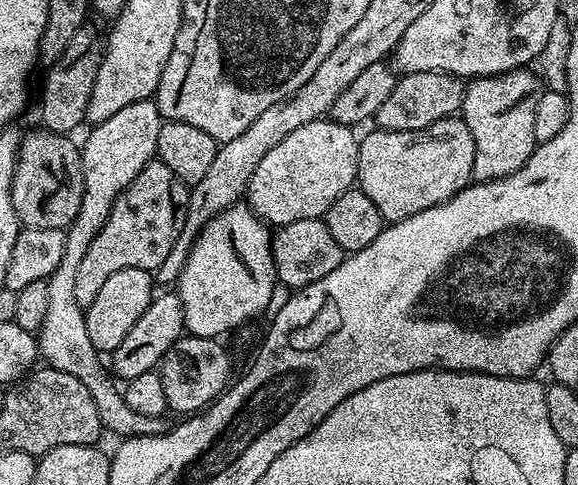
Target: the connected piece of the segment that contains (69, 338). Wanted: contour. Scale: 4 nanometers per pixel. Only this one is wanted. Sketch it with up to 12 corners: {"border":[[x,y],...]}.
{"border":[[136,101],[80,146],[83,203],[36,334],[118,438],[166,432],[127,407],[75,303],[75,271],[115,199],[157,156],[163,118]]}

